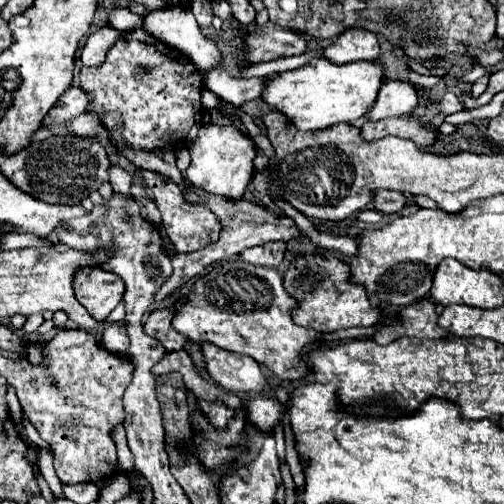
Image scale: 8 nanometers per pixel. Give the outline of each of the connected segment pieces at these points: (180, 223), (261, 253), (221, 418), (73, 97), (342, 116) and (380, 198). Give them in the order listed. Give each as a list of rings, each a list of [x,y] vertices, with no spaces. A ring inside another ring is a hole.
[[[136,169],[136,175],[142,179],[142,185],[146,185],[148,195],[158,205],[158,209],[162,213],[164,231],[170,237],[176,251],[198,251],[198,249],[202,249],[202,247],[206,247],[218,239],[220,221],[214,217],[214,213],[210,213],[210,209],[188,203],[184,199],[184,195],[178,191],[178,187],[170,179],[166,179],[164,175],[150,173],[146,169]]]
[[[270,241],[260,247],[250,247],[240,253],[240,257],[252,265],[262,265],[262,267],[278,267],[284,259],[286,253],[286,243],[284,241]]]
[[[200,401],[200,407],[202,407],[202,411],[206,411],[208,421],[212,421],[212,425],[218,429],[226,427],[228,419],[232,417],[232,409],[226,409],[226,405],[220,405],[220,401],[216,401],[216,403]]]
[[[68,87],[62,95],[60,95],[60,99],[56,101],[56,105],[50,109],[50,113],[48,113],[48,125],[44,125],[44,127],[50,127],[50,125],[56,125],[56,123],[68,123],[72,117],[76,117],[78,113],[82,113],[82,109],[86,109],[86,105],[88,105],[88,97],[86,97],[86,93],[80,89],[80,87]]]
[[[312,59],[308,65],[278,73],[264,89],[262,99],[278,107],[288,115],[294,125],[302,131],[326,129],[334,123],[352,123],[358,117],[366,115],[368,109],[378,99],[380,87],[384,83],[384,67],[376,61],[358,61],[346,65],[330,65],[330,61]]]
[[[378,191],[374,193],[374,205],[382,213],[398,213],[406,207],[406,195],[398,191]]]

